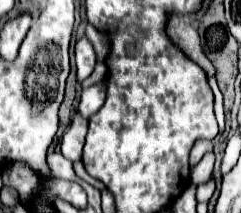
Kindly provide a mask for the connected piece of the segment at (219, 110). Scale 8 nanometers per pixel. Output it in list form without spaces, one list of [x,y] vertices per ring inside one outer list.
[[[210,77],[210,87],[212,87],[214,95],[216,95],[216,119],[218,119],[220,127],[222,127],[224,125],[224,97],[222,97],[222,91],[218,89],[218,85],[216,85],[216,81],[212,77]]]

